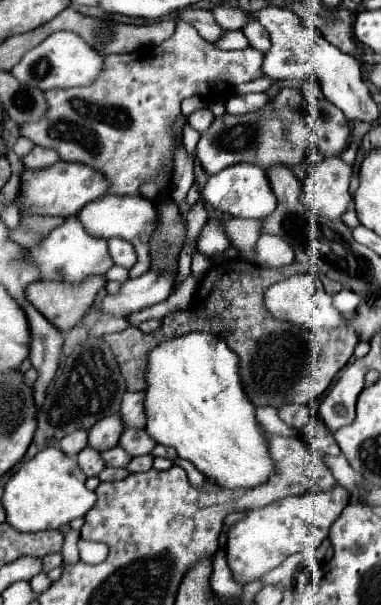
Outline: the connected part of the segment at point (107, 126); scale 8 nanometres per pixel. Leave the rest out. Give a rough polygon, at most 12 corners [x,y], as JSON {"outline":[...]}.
{"outline":[[177,21],[45,91],[21,137],[139,195],[171,157],[181,101],[263,77]]}

